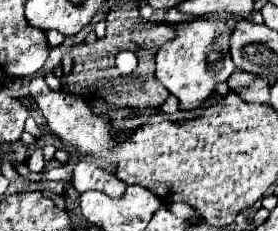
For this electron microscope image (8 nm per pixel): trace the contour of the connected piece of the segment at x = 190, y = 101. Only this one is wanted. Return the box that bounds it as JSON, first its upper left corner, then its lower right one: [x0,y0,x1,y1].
[156,17,238,109]

